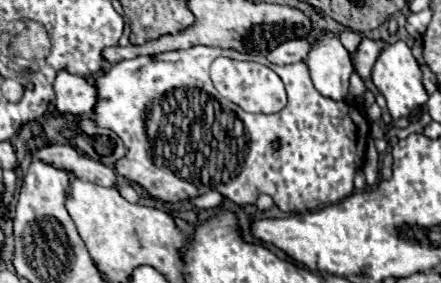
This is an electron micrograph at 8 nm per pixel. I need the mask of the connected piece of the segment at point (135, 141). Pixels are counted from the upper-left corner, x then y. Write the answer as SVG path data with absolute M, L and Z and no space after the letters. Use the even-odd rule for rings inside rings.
M200 45L182 51L118 61L94 79L94 87L96 125L112 129L126 147L126 155L114 165L116 173L132 183L138 183L150 197L164 203L188 201L208 191L218 191L232 203L250 205L256 203L260 193L266 193L274 199L280 211L304 213L348 197L354 191L354 175L364 163L370 135L370 123L364 111L354 103L332 101L330 97L320 95L310 81L310 71L304 61L280 67L272 65L264 55L246 55ZM216 57L256 61L274 69L284 81L288 105L280 113L254 115L226 101L208 79L208 69Z

